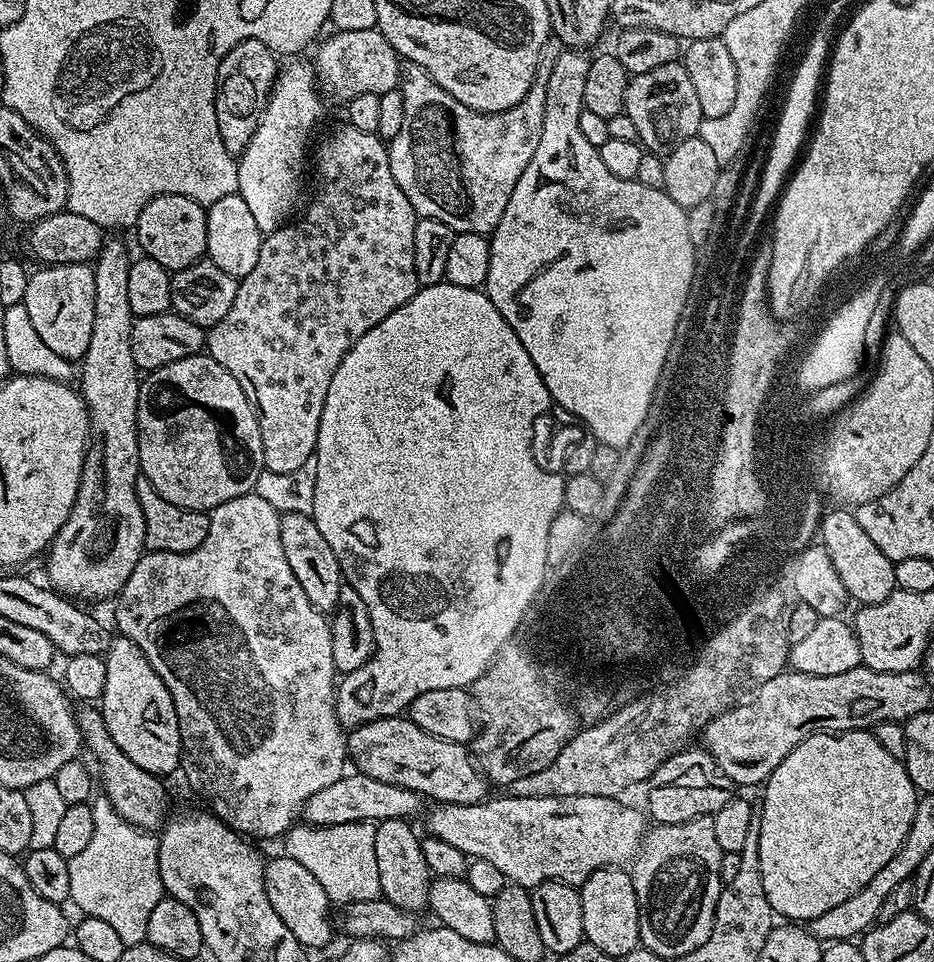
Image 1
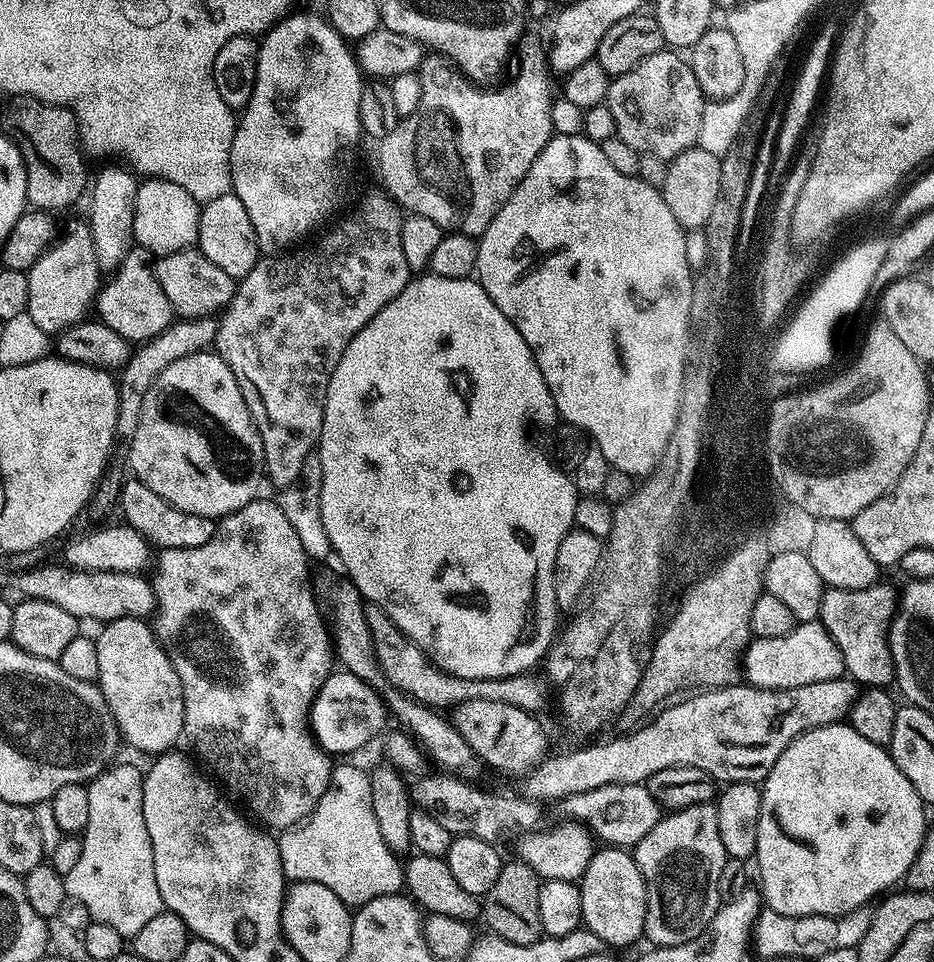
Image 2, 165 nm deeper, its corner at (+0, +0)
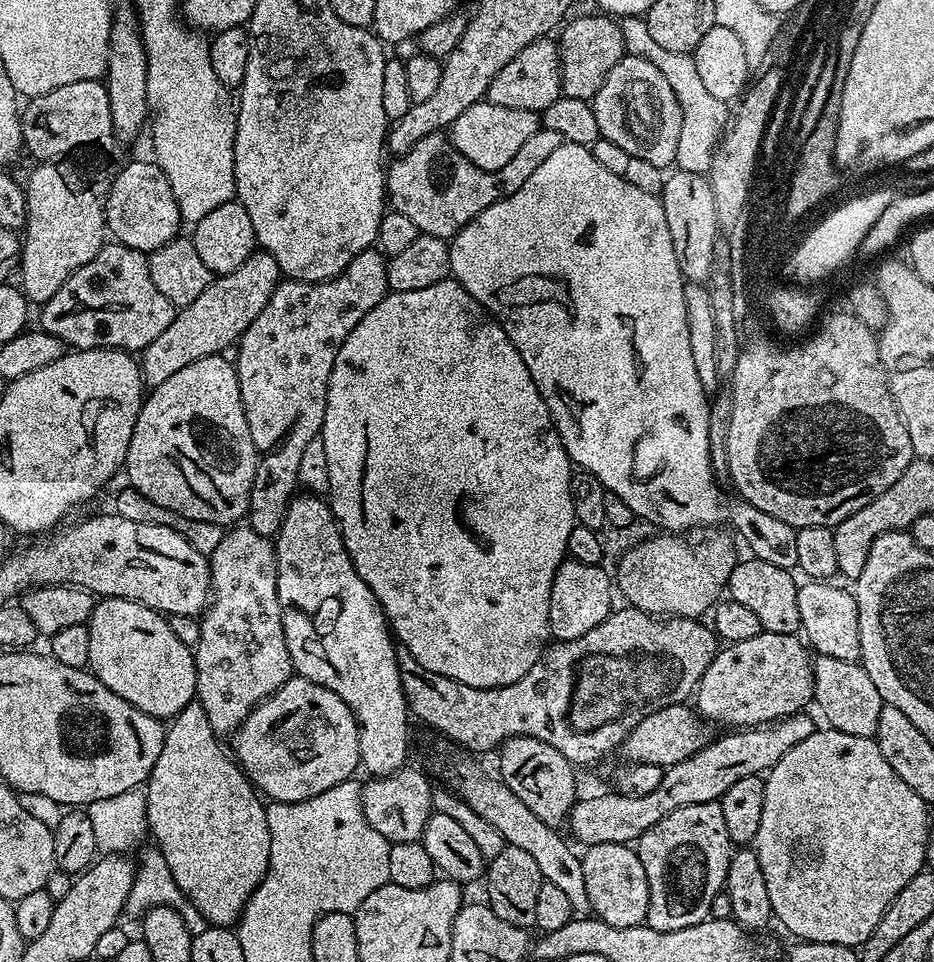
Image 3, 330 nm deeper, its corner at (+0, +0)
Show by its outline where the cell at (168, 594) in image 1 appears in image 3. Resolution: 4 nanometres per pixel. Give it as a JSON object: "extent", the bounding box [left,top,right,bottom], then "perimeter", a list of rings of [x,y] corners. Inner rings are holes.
{"extent":[194,526,294,734],"perimeter":[[[247,526],[233,527],[225,531],[210,563],[210,603],[199,617],[201,637],[194,647],[196,694],[217,734],[232,734],[266,697],[273,696],[292,677],[294,669],[282,630],[273,541]]]}

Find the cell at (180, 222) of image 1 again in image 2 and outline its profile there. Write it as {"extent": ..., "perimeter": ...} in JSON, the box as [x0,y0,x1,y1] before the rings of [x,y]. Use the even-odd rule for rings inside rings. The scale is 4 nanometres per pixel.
{"extent":[134,178,201,258],"perimeter":[[[148,178],[140,184],[134,202],[134,241],[139,247],[159,258],[174,254],[183,248],[191,248],[199,241],[201,201],[195,200],[182,186],[174,186],[169,180]]]}

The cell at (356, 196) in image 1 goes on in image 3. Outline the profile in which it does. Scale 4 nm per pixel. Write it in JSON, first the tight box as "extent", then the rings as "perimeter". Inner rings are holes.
{"extent":[234,250,388,538],"perimeter":[[[369,250],[358,254],[354,262],[346,266],[344,273],[332,280],[311,284],[285,279],[276,285],[274,294],[270,294],[270,302],[266,302],[262,314],[258,314],[258,318],[254,318],[240,336],[234,355],[238,386],[246,422],[250,426],[250,438],[262,457],[257,463],[256,477],[250,490],[246,524],[258,534],[272,538],[282,526],[288,502],[298,488],[298,462],[302,462],[307,444],[318,439],[324,426],[326,394],[330,370],[334,370],[334,358],[338,358],[338,350],[342,350],[342,342],[346,342],[350,330],[354,330],[354,326],[358,326],[358,322],[362,322],[362,318],[388,295],[387,269],[384,253]]]}

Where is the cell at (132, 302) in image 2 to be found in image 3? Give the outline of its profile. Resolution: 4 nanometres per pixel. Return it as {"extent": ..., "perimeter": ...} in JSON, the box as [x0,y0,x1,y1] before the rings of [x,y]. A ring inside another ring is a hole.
{"extent":[39,242,177,354],"perimeter":[[[108,242],[42,305],[39,327],[72,350],[118,348],[140,354],[174,322],[177,311],[166,294],[154,286],[148,256],[125,244]]]}

